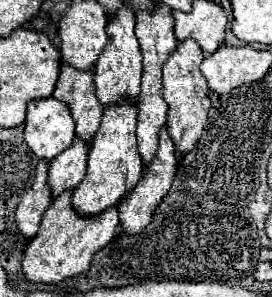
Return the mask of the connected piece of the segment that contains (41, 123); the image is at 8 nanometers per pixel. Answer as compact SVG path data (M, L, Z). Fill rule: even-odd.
M56 98L28 102L24 122L24 140L40 160L52 160L64 152L76 134L72 132L72 116Z

